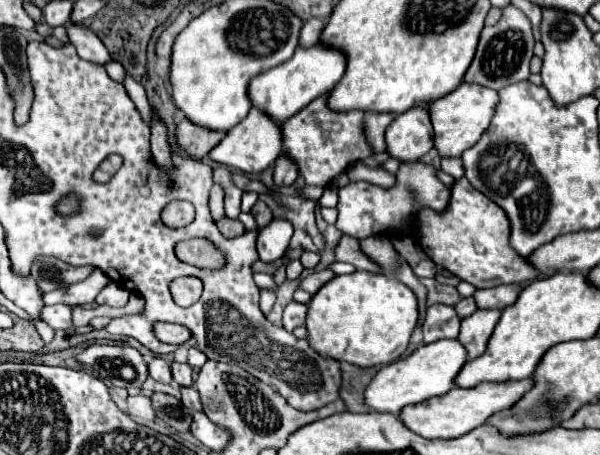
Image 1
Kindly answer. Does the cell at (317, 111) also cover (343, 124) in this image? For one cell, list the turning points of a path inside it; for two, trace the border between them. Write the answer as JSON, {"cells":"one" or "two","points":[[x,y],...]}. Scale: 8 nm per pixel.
{"cells":"one","points":[[332,118]]}

